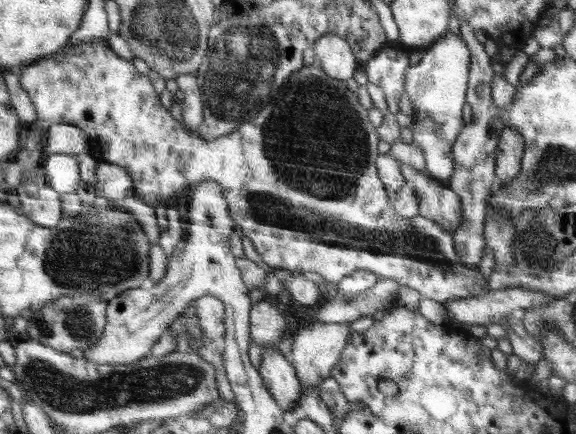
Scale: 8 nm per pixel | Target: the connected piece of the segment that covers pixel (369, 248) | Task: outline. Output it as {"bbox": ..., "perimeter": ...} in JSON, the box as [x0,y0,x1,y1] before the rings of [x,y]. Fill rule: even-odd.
{"bbox":[17,39,490,304],"perimeter":[[[92,39],[90,41],[81,41],[79,44],[70,47],[65,46],[50,57],[40,58],[38,63],[22,67],[21,70],[17,71],[17,74],[22,89],[29,93],[29,98],[37,111],[37,123],[45,128],[51,125],[58,125],[59,123],[67,123],[83,129],[88,134],[89,145],[92,147],[92,151],[89,154],[94,157],[97,163],[113,163],[130,172],[132,183],[134,183],[133,192],[146,205],[154,209],[159,203],[164,203],[166,206],[168,199],[172,198],[173,195],[178,195],[184,189],[194,187],[201,181],[215,181],[219,183],[228,204],[229,214],[240,225],[242,235],[250,238],[256,253],[262,259],[262,263],[279,273],[285,273],[287,276],[290,276],[305,271],[312,272],[322,276],[327,282],[336,284],[356,271],[365,270],[376,274],[380,278],[394,279],[400,287],[408,287],[418,291],[422,297],[442,304],[452,303],[452,301],[458,301],[458,299],[480,297],[484,293],[490,293],[490,291],[485,290],[488,278],[484,278],[480,274],[480,269],[478,269],[476,264],[474,268],[468,268],[464,261],[460,260],[458,251],[455,250],[453,236],[444,231],[441,225],[427,217],[421,216],[419,213],[405,218],[394,211],[392,199],[390,199],[385,185],[377,174],[375,161],[379,156],[377,152],[380,140],[378,132],[376,132],[376,128],[368,119],[367,109],[358,102],[356,93],[346,87],[344,80],[330,77],[316,64],[312,66],[306,65],[300,71],[290,74],[287,81],[277,91],[276,97],[273,97],[250,121],[242,123],[240,127],[237,127],[222,138],[216,138],[212,142],[207,142],[198,133],[194,131],[190,133],[190,129],[184,131],[182,121],[176,121],[160,103],[160,93],[155,90],[154,84],[150,83],[150,78],[142,75],[142,73],[138,73],[132,63],[132,60],[124,61],[122,57],[118,57],[109,45],[104,45],[102,39]]]}

